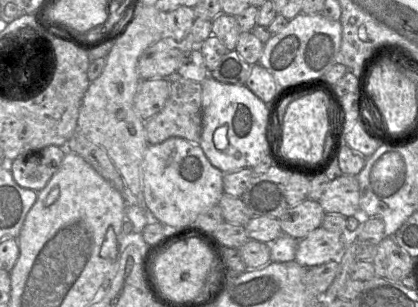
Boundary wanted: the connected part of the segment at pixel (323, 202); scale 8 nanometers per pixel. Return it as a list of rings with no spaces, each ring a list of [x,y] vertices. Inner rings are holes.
[[[342,174],[330,181],[318,202],[326,214],[338,213],[345,217],[360,215],[357,176]]]

